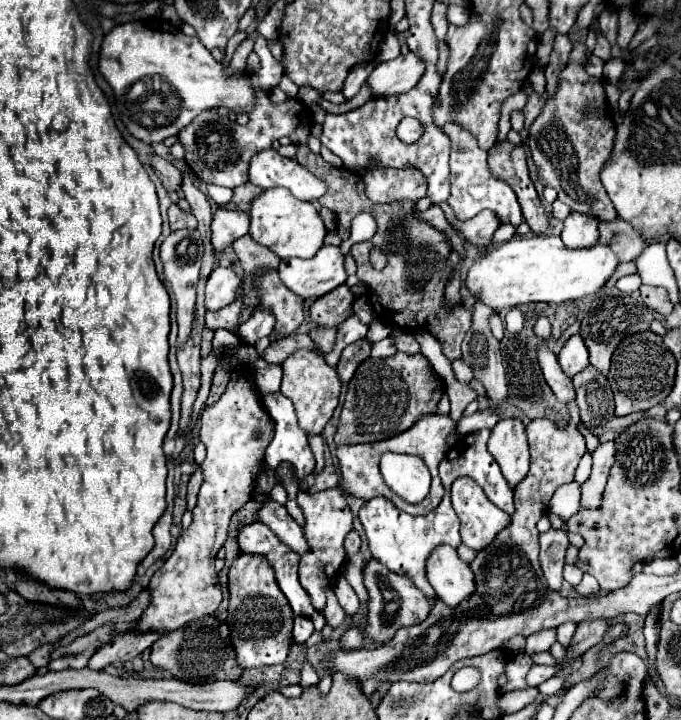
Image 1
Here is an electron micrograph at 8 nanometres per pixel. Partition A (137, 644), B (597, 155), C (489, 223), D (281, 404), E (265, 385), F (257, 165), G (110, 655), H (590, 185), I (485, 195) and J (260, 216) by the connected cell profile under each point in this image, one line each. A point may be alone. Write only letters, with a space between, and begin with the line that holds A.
A G
B H
C
D
E
F
I
J

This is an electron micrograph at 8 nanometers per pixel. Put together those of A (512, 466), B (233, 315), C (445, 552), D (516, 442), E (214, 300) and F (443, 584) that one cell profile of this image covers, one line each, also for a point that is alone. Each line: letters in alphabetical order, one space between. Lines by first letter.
A D
B
C F
E

